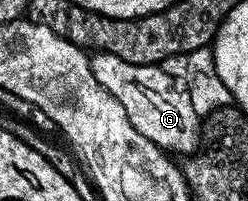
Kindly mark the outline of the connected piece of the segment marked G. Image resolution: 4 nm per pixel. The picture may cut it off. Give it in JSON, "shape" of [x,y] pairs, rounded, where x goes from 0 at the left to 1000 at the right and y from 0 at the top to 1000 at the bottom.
{"shape":[[[403,259],[363,284],[359,313],[383,398],[492,522],[556,662],[702,771],[774,771],[802,746],[806,632],[815,652],[806,577],[762,502],[754,458],[645,328],[540,323],[456,269]]]}

